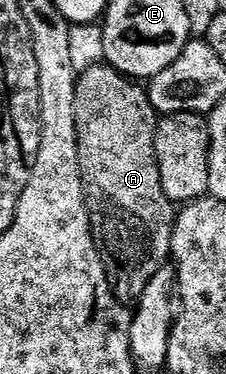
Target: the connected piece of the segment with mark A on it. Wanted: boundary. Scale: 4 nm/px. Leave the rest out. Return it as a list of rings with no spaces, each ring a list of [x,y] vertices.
[[[101,62],[81,71],[76,78],[76,129],[82,186],[90,214],[92,237],[100,251],[112,293],[119,304],[139,304],[150,278],[169,263],[172,254],[172,231],[176,225],[177,205],[166,198],[156,161],[156,125],[158,113],[147,91],[137,81],[123,76],[117,68]]]

